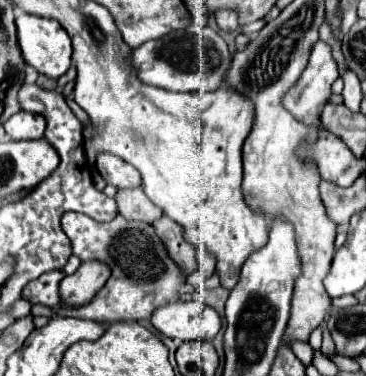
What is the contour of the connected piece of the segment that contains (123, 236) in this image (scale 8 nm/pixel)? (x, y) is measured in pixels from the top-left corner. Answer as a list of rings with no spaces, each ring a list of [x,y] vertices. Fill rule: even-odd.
[[[67,212],[61,218],[61,226],[67,236],[71,236],[73,254],[81,262],[97,260],[111,268],[111,276],[107,284],[97,292],[97,296],[73,310],[63,310],[57,296],[59,280],[65,276],[63,272],[47,272],[39,276],[39,280],[33,280],[23,290],[23,298],[29,298],[33,304],[41,302],[51,306],[61,316],[75,316],[75,318],[87,318],[95,322],[119,322],[119,320],[143,320],[149,318],[151,312],[159,306],[165,306],[179,296],[179,288],[187,284],[187,276],[179,268],[179,264],[169,256],[163,240],[157,236],[155,228],[147,222],[137,220],[125,220],[121,214],[117,214],[111,222],[97,222],[85,214]]]

